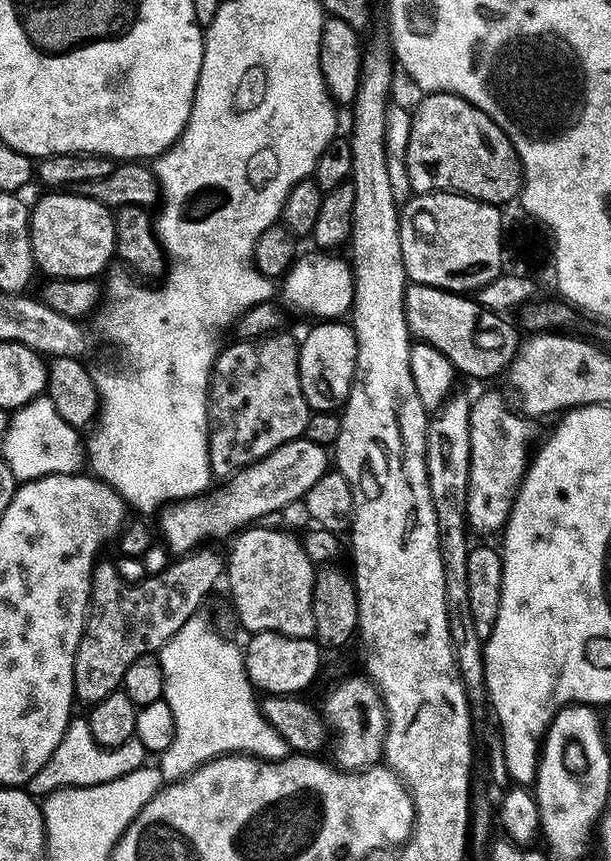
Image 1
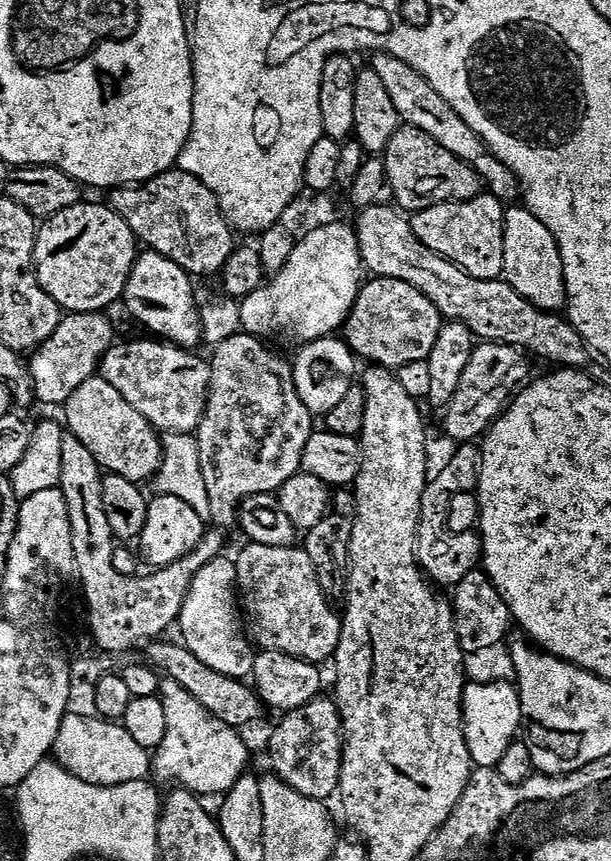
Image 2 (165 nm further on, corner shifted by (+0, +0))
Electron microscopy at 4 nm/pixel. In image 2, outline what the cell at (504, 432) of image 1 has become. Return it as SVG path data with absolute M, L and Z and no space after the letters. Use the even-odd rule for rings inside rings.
M463 443L456 448L454 456L442 471L431 479L423 492L422 510L420 511L419 534L416 544L416 558L425 575L439 587L454 588L466 574L475 571L483 559L483 539L472 530L460 537L454 548L450 548L450 530L448 520L454 500L479 487L482 479L481 464L483 451L475 443Z

